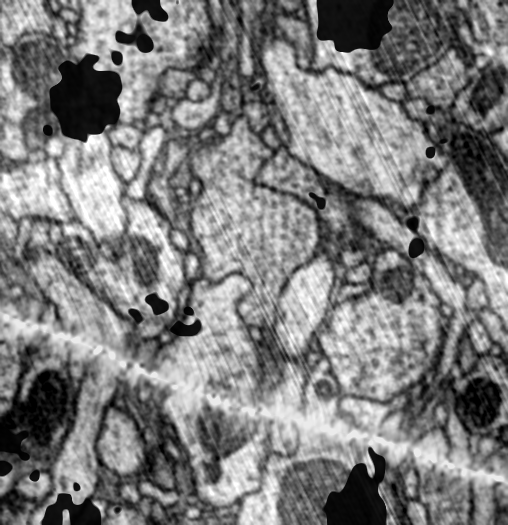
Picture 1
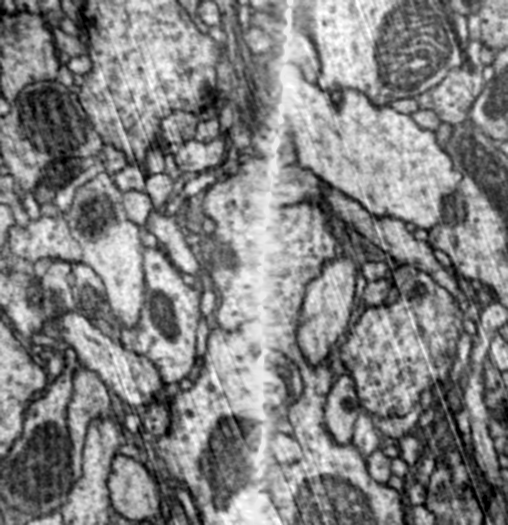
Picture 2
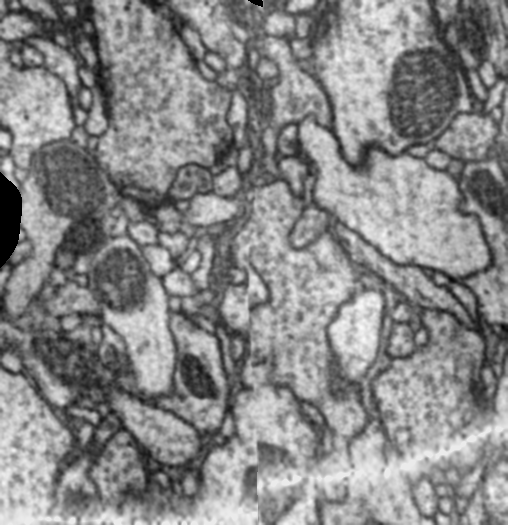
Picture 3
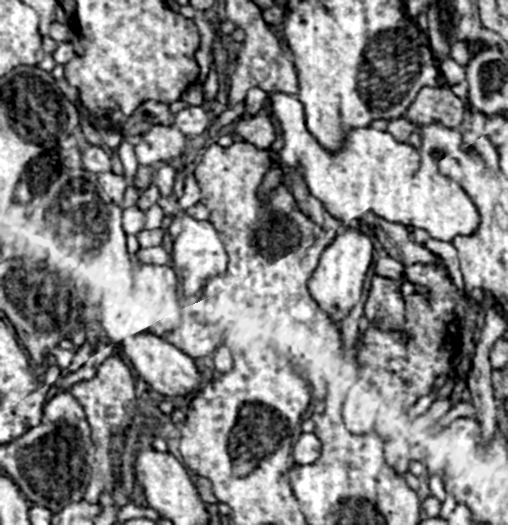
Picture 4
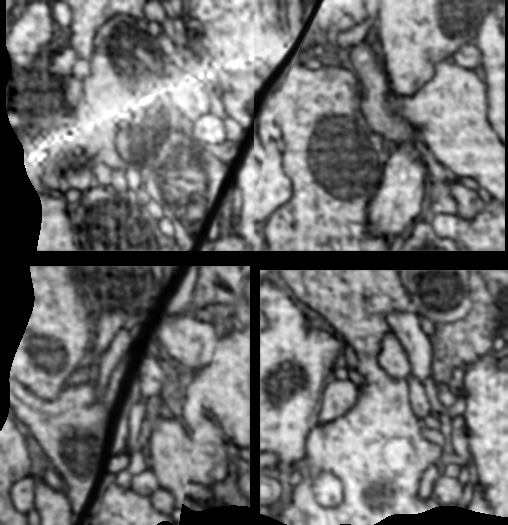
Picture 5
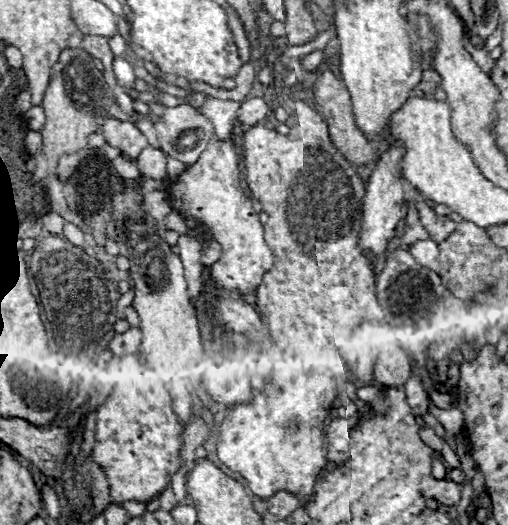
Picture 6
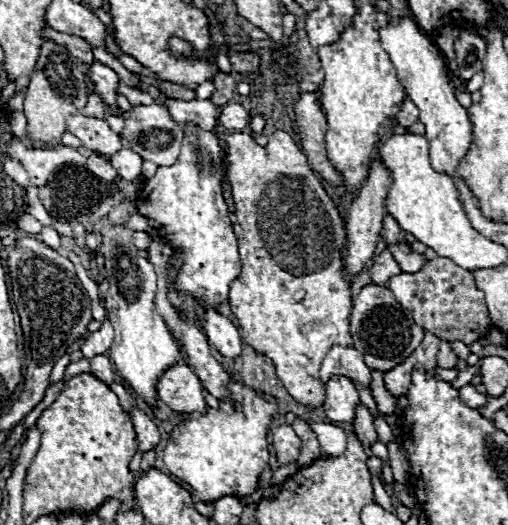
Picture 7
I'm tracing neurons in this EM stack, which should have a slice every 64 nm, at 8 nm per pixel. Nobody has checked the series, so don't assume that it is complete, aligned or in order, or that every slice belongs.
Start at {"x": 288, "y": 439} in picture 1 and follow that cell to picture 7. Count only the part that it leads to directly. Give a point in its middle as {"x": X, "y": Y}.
{"x": 288, "y": 444}

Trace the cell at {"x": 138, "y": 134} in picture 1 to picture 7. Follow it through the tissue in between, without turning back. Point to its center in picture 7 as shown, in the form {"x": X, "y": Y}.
{"x": 94, "y": 134}

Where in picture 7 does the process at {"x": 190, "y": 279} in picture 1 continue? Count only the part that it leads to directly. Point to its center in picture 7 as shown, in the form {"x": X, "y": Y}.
{"x": 187, "y": 201}

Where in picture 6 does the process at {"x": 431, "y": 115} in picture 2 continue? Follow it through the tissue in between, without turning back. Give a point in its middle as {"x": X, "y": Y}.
{"x": 431, "y": 82}

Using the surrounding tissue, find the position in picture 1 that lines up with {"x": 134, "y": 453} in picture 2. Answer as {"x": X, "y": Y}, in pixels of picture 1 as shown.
{"x": 129, "y": 410}

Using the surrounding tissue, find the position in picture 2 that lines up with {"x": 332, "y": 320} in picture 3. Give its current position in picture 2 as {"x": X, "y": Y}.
{"x": 310, "y": 273}

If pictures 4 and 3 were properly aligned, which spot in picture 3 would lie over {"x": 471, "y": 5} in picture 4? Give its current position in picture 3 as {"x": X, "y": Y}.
{"x": 501, "y": 29}

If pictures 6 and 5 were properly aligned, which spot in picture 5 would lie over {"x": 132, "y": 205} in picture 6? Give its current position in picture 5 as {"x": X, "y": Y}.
{"x": 184, "y": 163}

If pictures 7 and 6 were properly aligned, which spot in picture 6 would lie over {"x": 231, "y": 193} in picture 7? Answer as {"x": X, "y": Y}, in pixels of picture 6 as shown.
{"x": 256, "y": 186}

